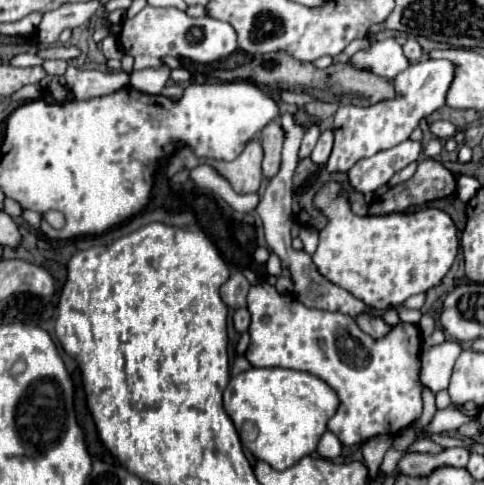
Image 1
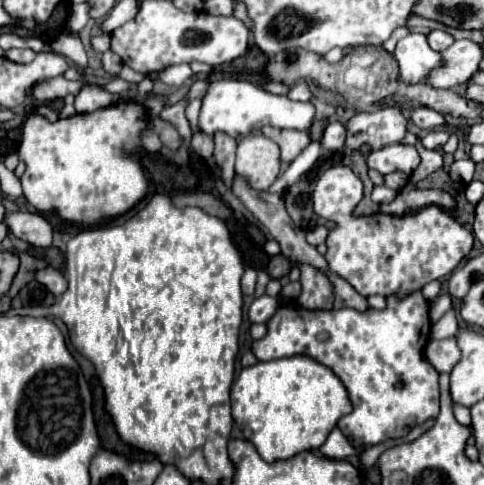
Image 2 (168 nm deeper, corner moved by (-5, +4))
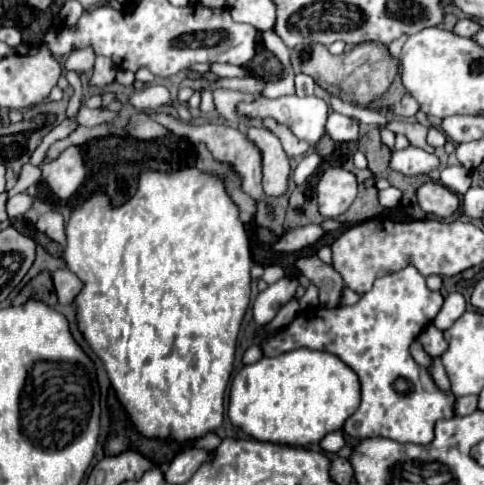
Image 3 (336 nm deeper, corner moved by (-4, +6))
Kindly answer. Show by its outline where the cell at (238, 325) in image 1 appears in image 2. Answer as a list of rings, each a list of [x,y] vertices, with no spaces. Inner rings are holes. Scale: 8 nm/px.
[[[271,295],[257,297],[249,307],[249,321],[251,323],[267,323],[275,315],[279,305],[281,305],[279,297],[271,297]]]

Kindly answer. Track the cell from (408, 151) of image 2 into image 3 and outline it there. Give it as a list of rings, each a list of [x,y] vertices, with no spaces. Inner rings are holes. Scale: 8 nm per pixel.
[[[410,145],[410,147],[402,149],[402,151],[394,151],[394,153],[392,153],[390,167],[392,167],[394,171],[404,173],[404,175],[430,173],[434,167],[438,167],[438,157]]]

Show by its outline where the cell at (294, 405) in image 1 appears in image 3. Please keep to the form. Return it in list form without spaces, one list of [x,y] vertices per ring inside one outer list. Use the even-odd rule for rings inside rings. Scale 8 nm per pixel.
[[[294,349],[278,357],[262,357],[234,375],[228,417],[232,425],[258,441],[306,447],[330,431],[340,431],[358,405],[360,383],[348,365],[332,353]]]

